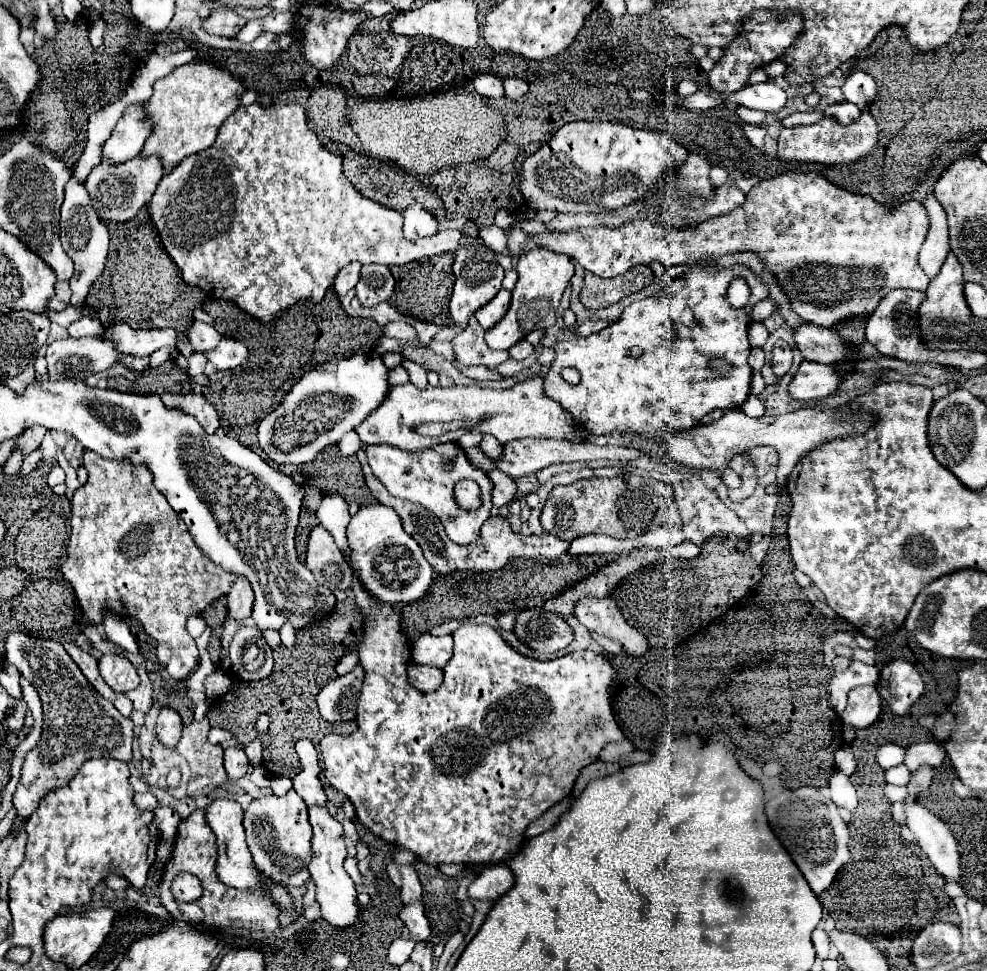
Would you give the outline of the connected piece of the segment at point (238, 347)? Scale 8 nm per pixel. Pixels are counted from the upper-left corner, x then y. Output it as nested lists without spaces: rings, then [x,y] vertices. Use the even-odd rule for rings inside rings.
[[[223,337],[221,343],[213,349],[213,351],[207,351],[203,353],[217,369],[233,369],[237,365],[241,365],[243,361],[247,361],[249,357],[249,351],[247,347],[241,343],[241,341],[235,341],[235,339],[229,339],[229,337]]]

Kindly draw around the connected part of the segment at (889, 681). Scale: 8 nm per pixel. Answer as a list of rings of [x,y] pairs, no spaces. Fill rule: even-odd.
[[[900,659],[901,664],[888,664],[883,667],[879,677],[879,693],[889,703],[891,711],[897,715],[903,715],[919,701],[919,697],[925,691],[925,683],[919,675],[919,671],[913,664]],[[892,666],[892,667],[891,667]]]

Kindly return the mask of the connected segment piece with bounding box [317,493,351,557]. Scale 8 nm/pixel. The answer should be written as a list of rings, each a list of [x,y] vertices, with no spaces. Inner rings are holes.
[[[337,493],[325,495],[323,501],[321,501],[321,505],[319,505],[319,509],[317,509],[317,519],[335,537],[337,547],[347,557],[349,555],[349,549],[347,549],[345,529],[347,529],[347,523],[351,519],[349,509],[347,509],[347,501],[341,495],[337,495]]]

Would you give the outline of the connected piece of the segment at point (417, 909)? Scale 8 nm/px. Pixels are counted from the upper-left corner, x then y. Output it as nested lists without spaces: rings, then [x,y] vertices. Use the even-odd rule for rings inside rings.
[[[415,901],[411,905],[405,905],[401,909],[401,921],[409,929],[409,933],[415,935],[415,937],[419,937],[421,941],[425,941],[431,935],[427,917],[423,915],[423,903],[421,901]]]

